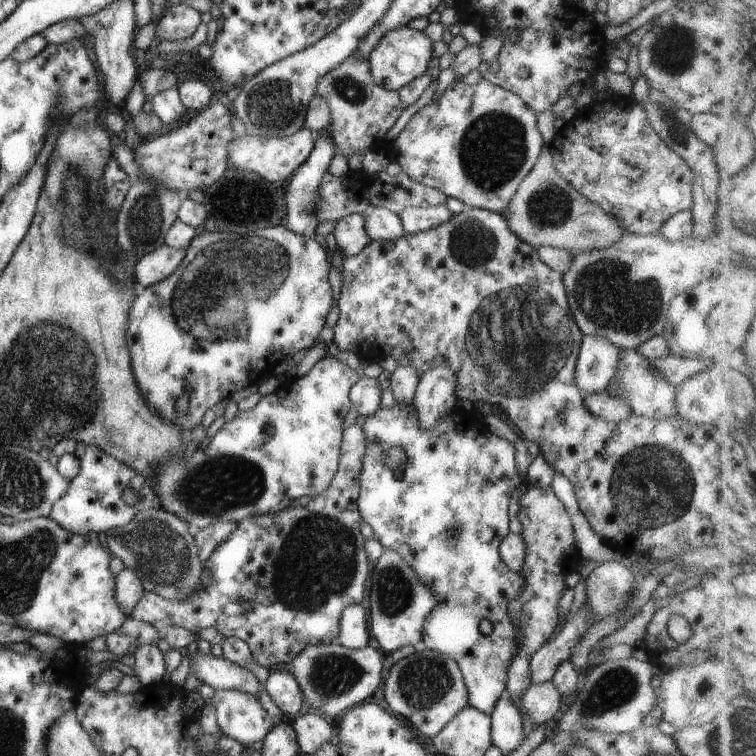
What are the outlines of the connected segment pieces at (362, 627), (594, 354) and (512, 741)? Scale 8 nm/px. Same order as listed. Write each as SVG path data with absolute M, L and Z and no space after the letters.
M360 603L348 605L341 614L339 635L334 642L349 649L361 649L369 640L366 610Z
M585 335L575 368L575 381L584 394L606 389L615 376L620 349L600 335Z
M504 694L491 714L492 742L505 755L518 748L526 738L521 710Z

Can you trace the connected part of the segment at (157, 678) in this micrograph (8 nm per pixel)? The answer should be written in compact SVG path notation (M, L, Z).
M140 645L132 654L131 663L142 686L152 686L162 682L164 673L164 655L156 645Z

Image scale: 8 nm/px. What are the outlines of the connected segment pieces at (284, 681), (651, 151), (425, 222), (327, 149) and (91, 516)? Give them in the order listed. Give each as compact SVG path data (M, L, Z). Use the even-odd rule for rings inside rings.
M290 671L271 672L265 688L276 706L289 718L294 718L305 710L303 692Z
M632 96L594 100L574 118L559 122L548 144L554 166L582 196L613 216L629 233L658 233L671 216L693 205L693 176L688 163L652 128L644 107Z
M445 204L427 207L406 207L399 212L402 226L408 234L428 230L452 218Z
M318 136L315 140L314 150L311 150L309 157L304 164L301 164L296 172L288 179L288 192L286 192L286 202L288 202L288 217L286 218L286 228L299 234L300 236L314 239L317 238L316 227L319 224L313 213L315 211L315 202L318 200L316 189L328 170L330 160L335 155L335 146L333 138L330 136Z
M77 441L74 454L81 462L80 472L69 482L66 492L53 504L48 516L62 528L79 535L95 532L102 537L103 532L128 524L137 512L158 508L159 502L151 484L126 463L84 441ZM126 488L133 489L138 495L139 501L135 505L124 503L122 493Z

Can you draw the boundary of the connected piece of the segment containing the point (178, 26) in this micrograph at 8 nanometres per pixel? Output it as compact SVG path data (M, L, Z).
M188 5L172 6L168 14L157 22L156 36L160 40L186 40L196 32L198 24L204 18L199 11Z

